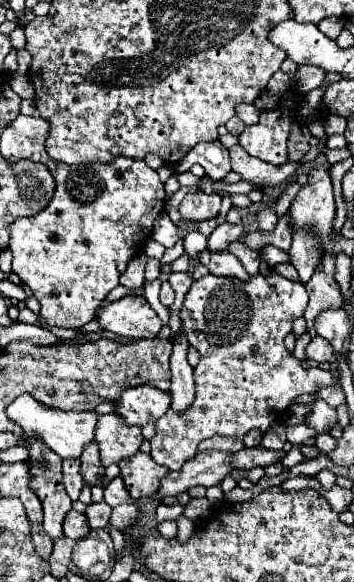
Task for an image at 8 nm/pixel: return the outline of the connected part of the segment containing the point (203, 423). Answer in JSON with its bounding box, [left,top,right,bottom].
[151,270,333,470]

